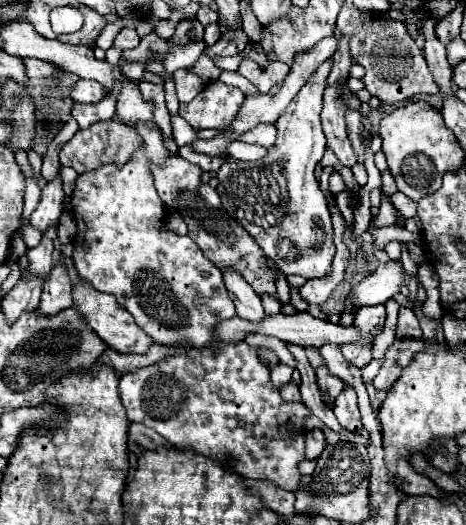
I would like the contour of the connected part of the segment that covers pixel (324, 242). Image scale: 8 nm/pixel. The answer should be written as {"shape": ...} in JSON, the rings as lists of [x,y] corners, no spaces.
{"shape":[[[326,59],[314,71],[310,81],[306,81],[306,85],[298,91],[294,101],[290,101],[282,117],[278,117],[278,121],[274,123],[278,131],[276,145],[268,149],[266,157],[262,157],[260,161],[250,161],[250,163],[246,161],[234,163],[226,159],[226,163],[218,171],[220,185],[216,187],[226,213],[230,213],[254,237],[254,241],[258,241],[266,257],[270,257],[282,273],[296,273],[306,279],[320,279],[320,277],[330,275],[332,257],[336,251],[334,239],[332,239],[334,233],[332,233],[328,203],[314,177],[314,169],[320,163],[324,149],[326,149],[326,137],[320,125],[320,111],[322,111],[322,95],[324,95],[324,89],[328,87],[326,79],[330,75],[330,69],[332,69],[332,59]]]}

